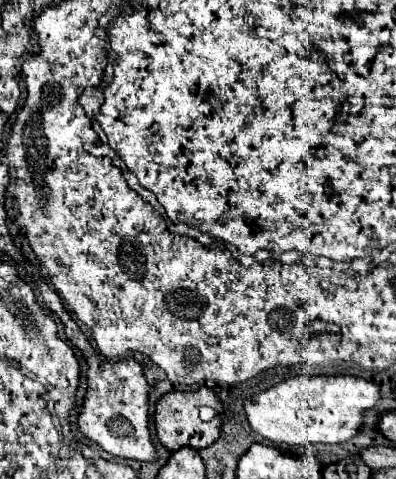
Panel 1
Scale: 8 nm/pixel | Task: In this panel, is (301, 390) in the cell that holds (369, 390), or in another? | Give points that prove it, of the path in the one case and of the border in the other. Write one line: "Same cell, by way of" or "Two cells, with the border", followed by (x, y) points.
Same cell, by way of (309, 393)

